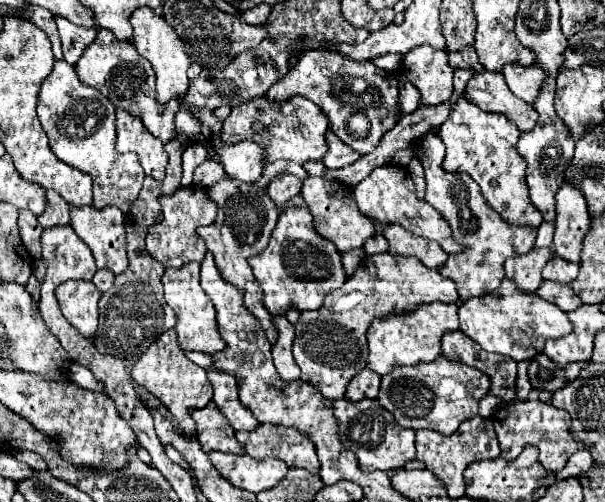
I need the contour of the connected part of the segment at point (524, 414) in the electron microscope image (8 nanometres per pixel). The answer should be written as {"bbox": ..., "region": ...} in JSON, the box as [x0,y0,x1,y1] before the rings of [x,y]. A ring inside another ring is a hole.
{"bbox":[493,400,585,472],"region":[[[541,400],[505,404],[493,416],[493,426],[499,438],[499,446],[501,446],[501,458],[515,460],[521,454],[525,444],[533,444],[539,448],[541,464],[551,472],[559,472],[571,454],[585,450],[585,444],[573,438],[569,424],[571,424],[571,418],[567,416],[567,412],[555,408],[549,402],[541,402]]]}

